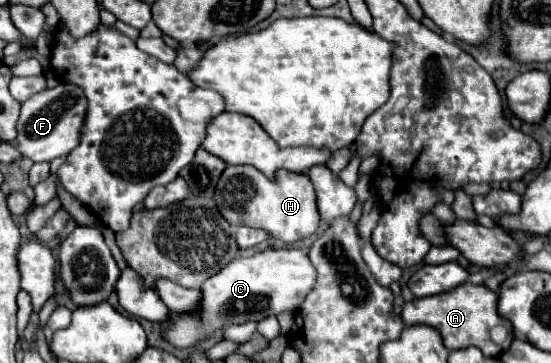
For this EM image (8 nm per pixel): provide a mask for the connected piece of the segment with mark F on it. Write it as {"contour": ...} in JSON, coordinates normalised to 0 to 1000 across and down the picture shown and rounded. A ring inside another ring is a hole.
{"contour":[[[103,231],[93,248],[78,248],[38,287],[38,320],[31,336],[31,391],[42,435],[60,446],[93,446],[96,435],[122,430],[140,397],[151,358],[151,325],[158,309],[158,264],[143,237]]]}

